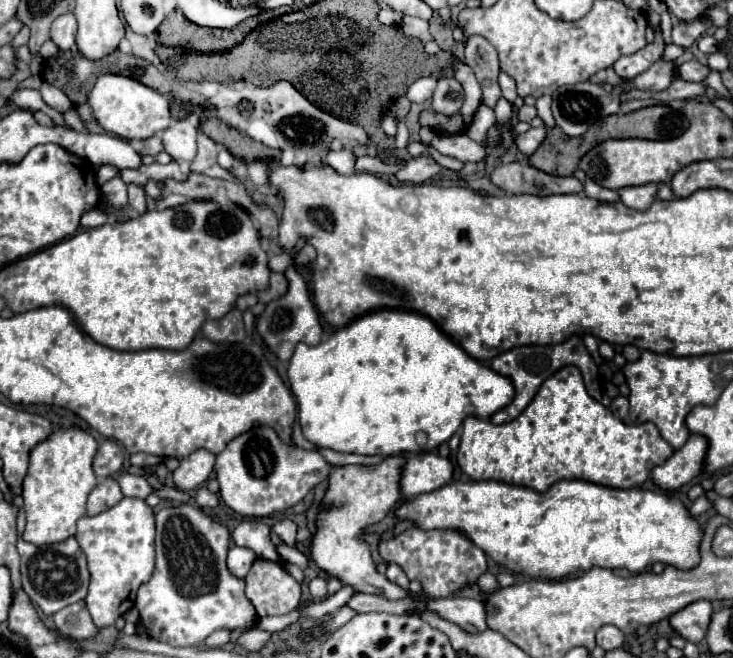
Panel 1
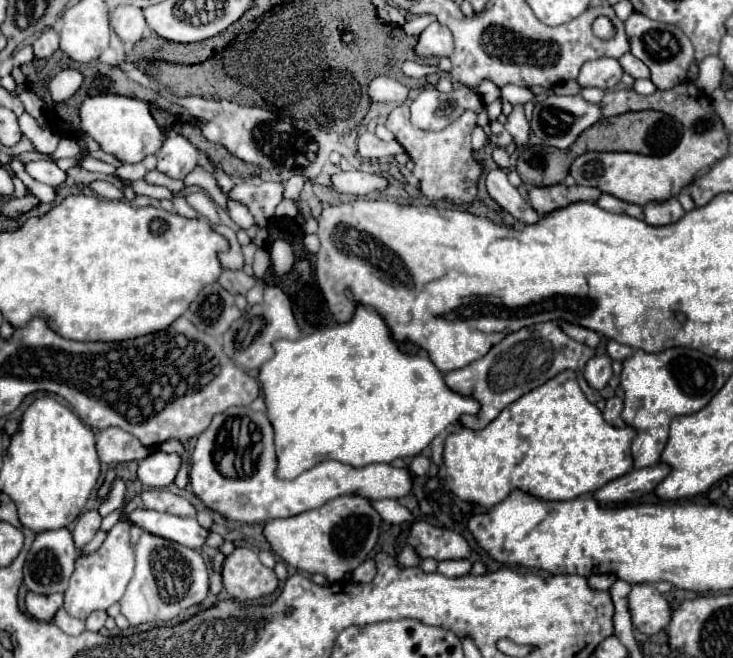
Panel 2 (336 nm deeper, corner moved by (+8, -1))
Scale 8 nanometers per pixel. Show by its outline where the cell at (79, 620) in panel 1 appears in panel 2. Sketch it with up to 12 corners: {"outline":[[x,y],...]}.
{"outline":[[29,592],[25,606],[33,618],[51,622],[63,608],[63,594]]}

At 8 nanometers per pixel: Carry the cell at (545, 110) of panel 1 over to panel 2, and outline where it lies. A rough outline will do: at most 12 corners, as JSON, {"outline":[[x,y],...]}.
{"outline":[[505,86],[501,98],[513,106],[539,100],[529,88]]}

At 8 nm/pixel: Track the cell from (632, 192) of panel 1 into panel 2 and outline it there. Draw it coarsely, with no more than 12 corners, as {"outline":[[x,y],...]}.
{"outline":[[677,198],[643,206],[645,222],[663,226],[685,214]]}

